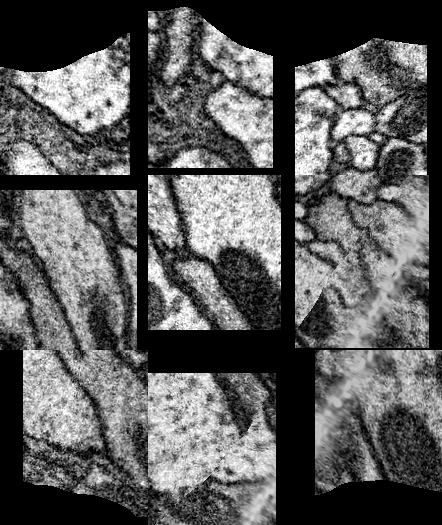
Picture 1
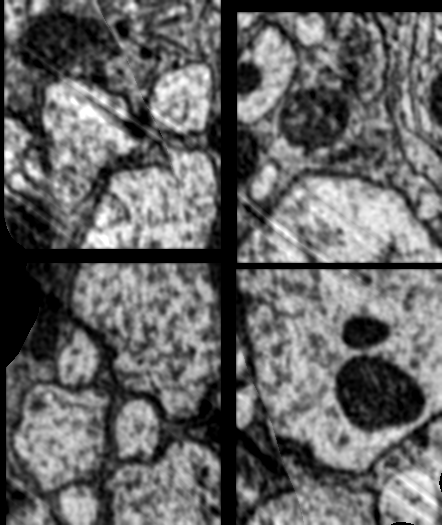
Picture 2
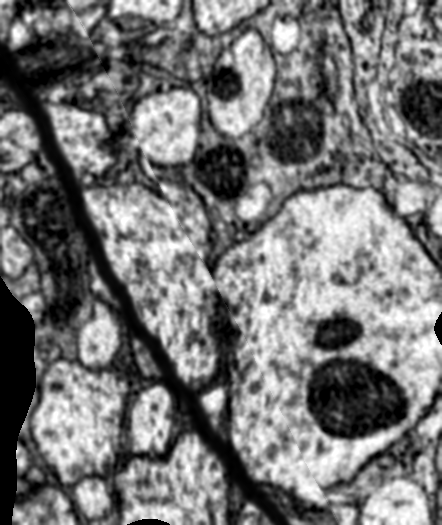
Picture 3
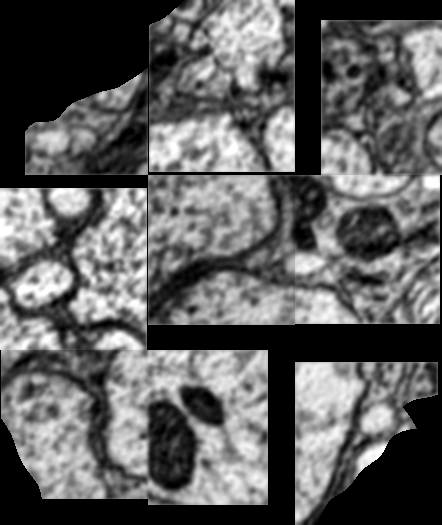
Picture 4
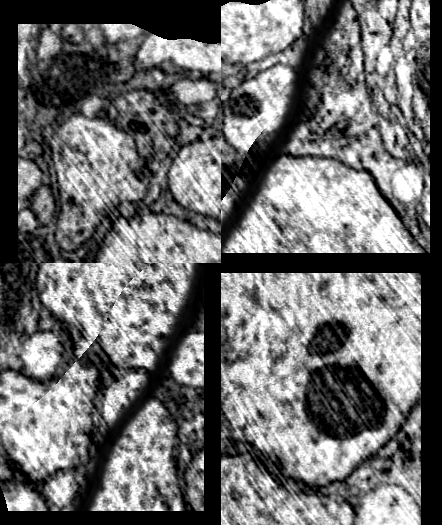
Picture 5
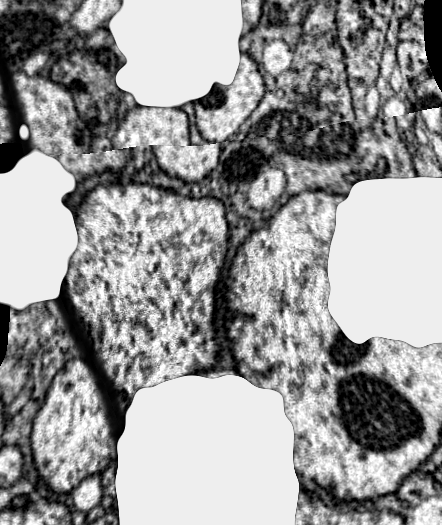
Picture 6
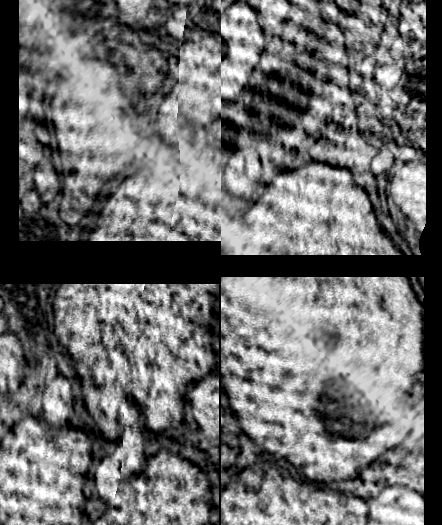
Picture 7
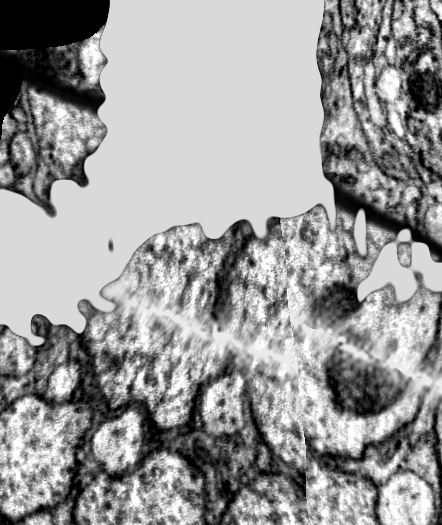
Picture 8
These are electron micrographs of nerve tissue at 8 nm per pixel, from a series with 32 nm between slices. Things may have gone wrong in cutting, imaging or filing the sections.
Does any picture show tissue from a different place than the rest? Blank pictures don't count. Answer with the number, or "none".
1

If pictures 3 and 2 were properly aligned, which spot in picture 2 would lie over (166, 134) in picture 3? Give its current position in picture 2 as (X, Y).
(184, 107)

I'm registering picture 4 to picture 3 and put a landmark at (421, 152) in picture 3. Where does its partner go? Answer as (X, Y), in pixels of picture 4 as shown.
(411, 376)

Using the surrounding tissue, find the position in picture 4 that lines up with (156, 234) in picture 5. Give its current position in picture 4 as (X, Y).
(236, 157)

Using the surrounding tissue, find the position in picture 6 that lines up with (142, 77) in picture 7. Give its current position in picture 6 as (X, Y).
(93, 101)

